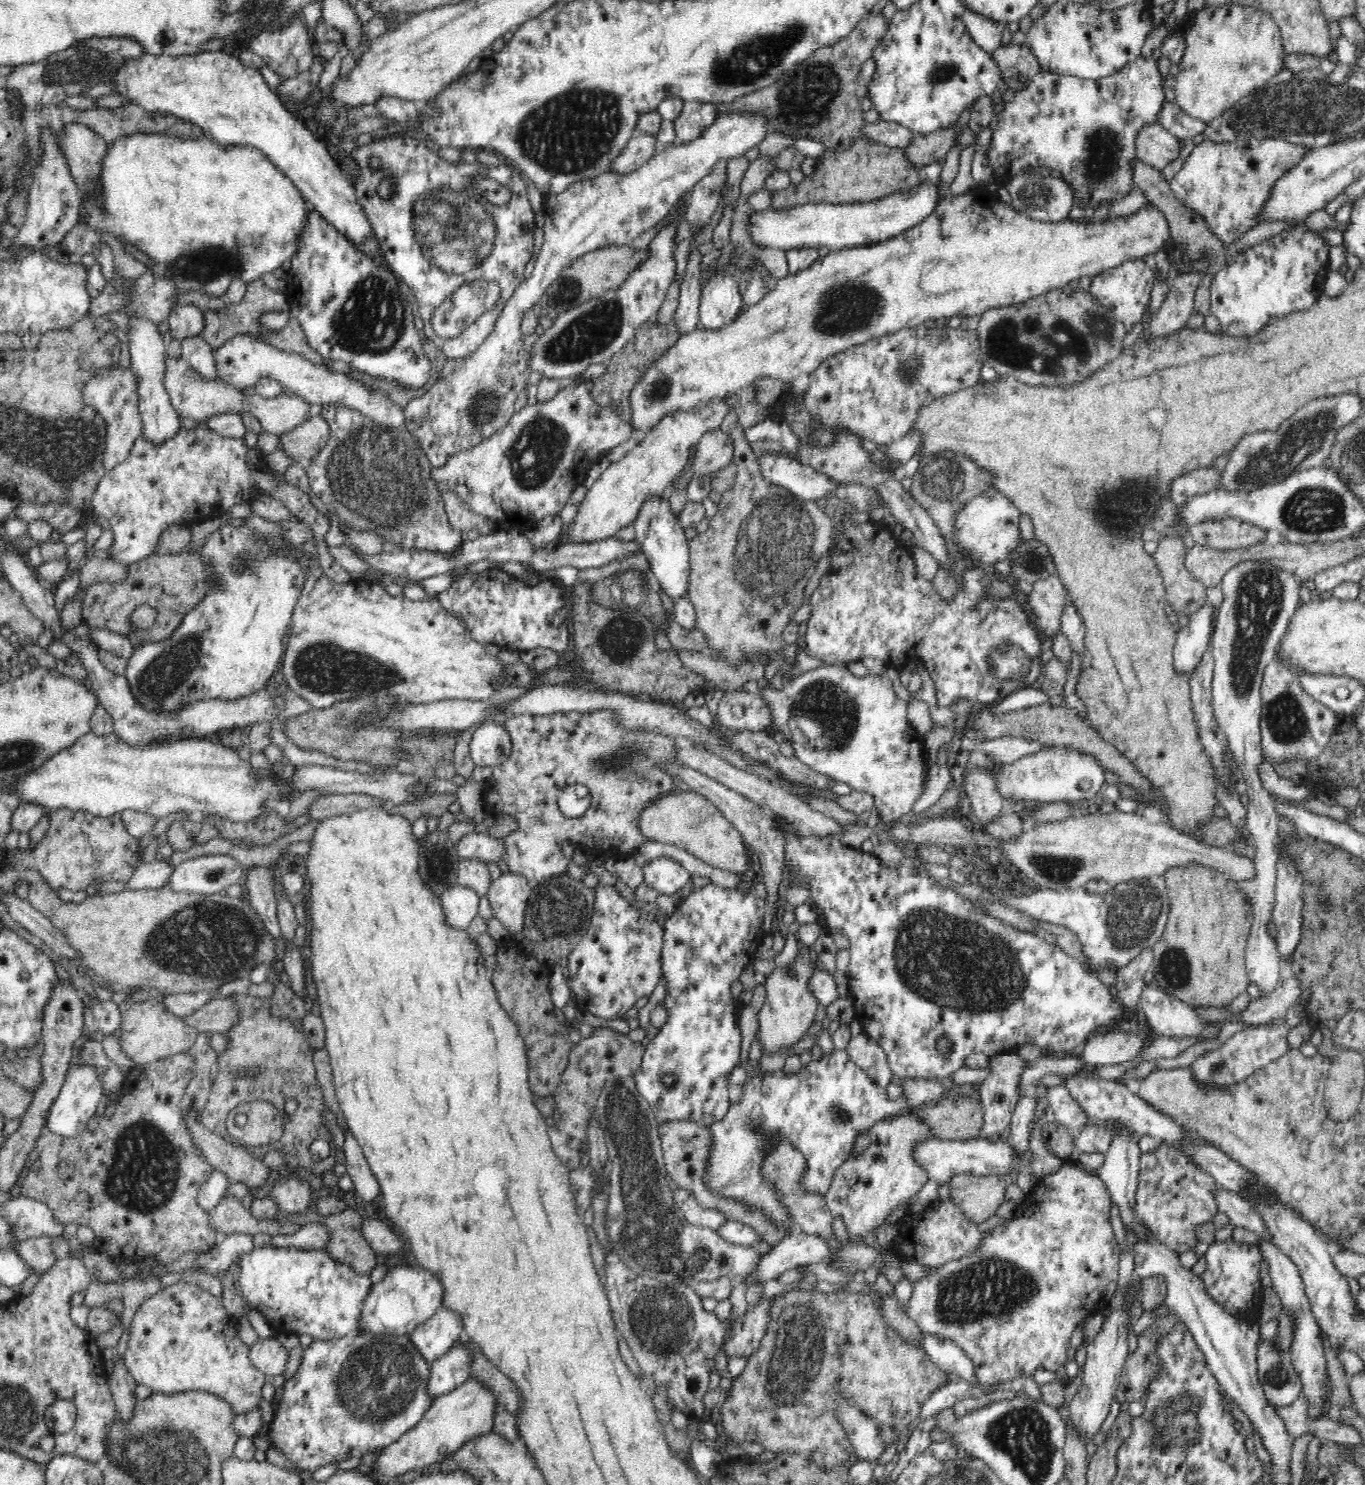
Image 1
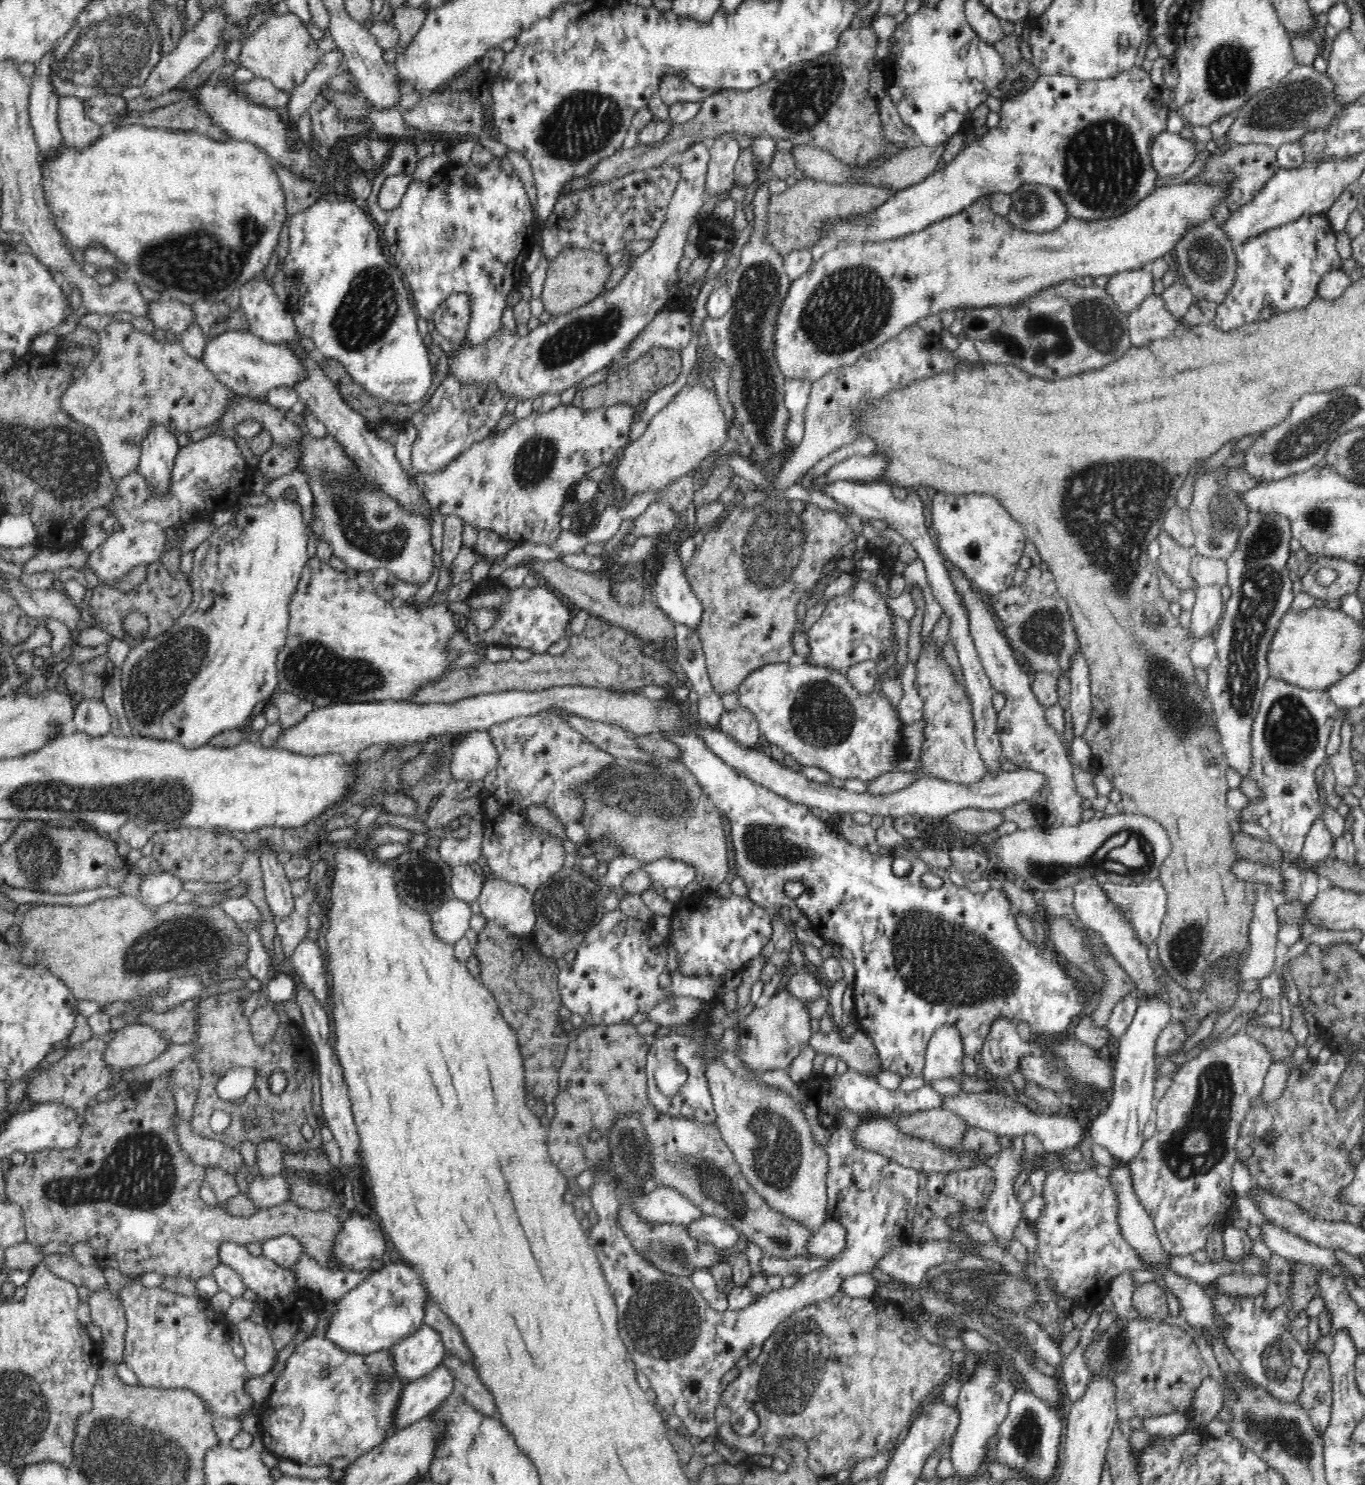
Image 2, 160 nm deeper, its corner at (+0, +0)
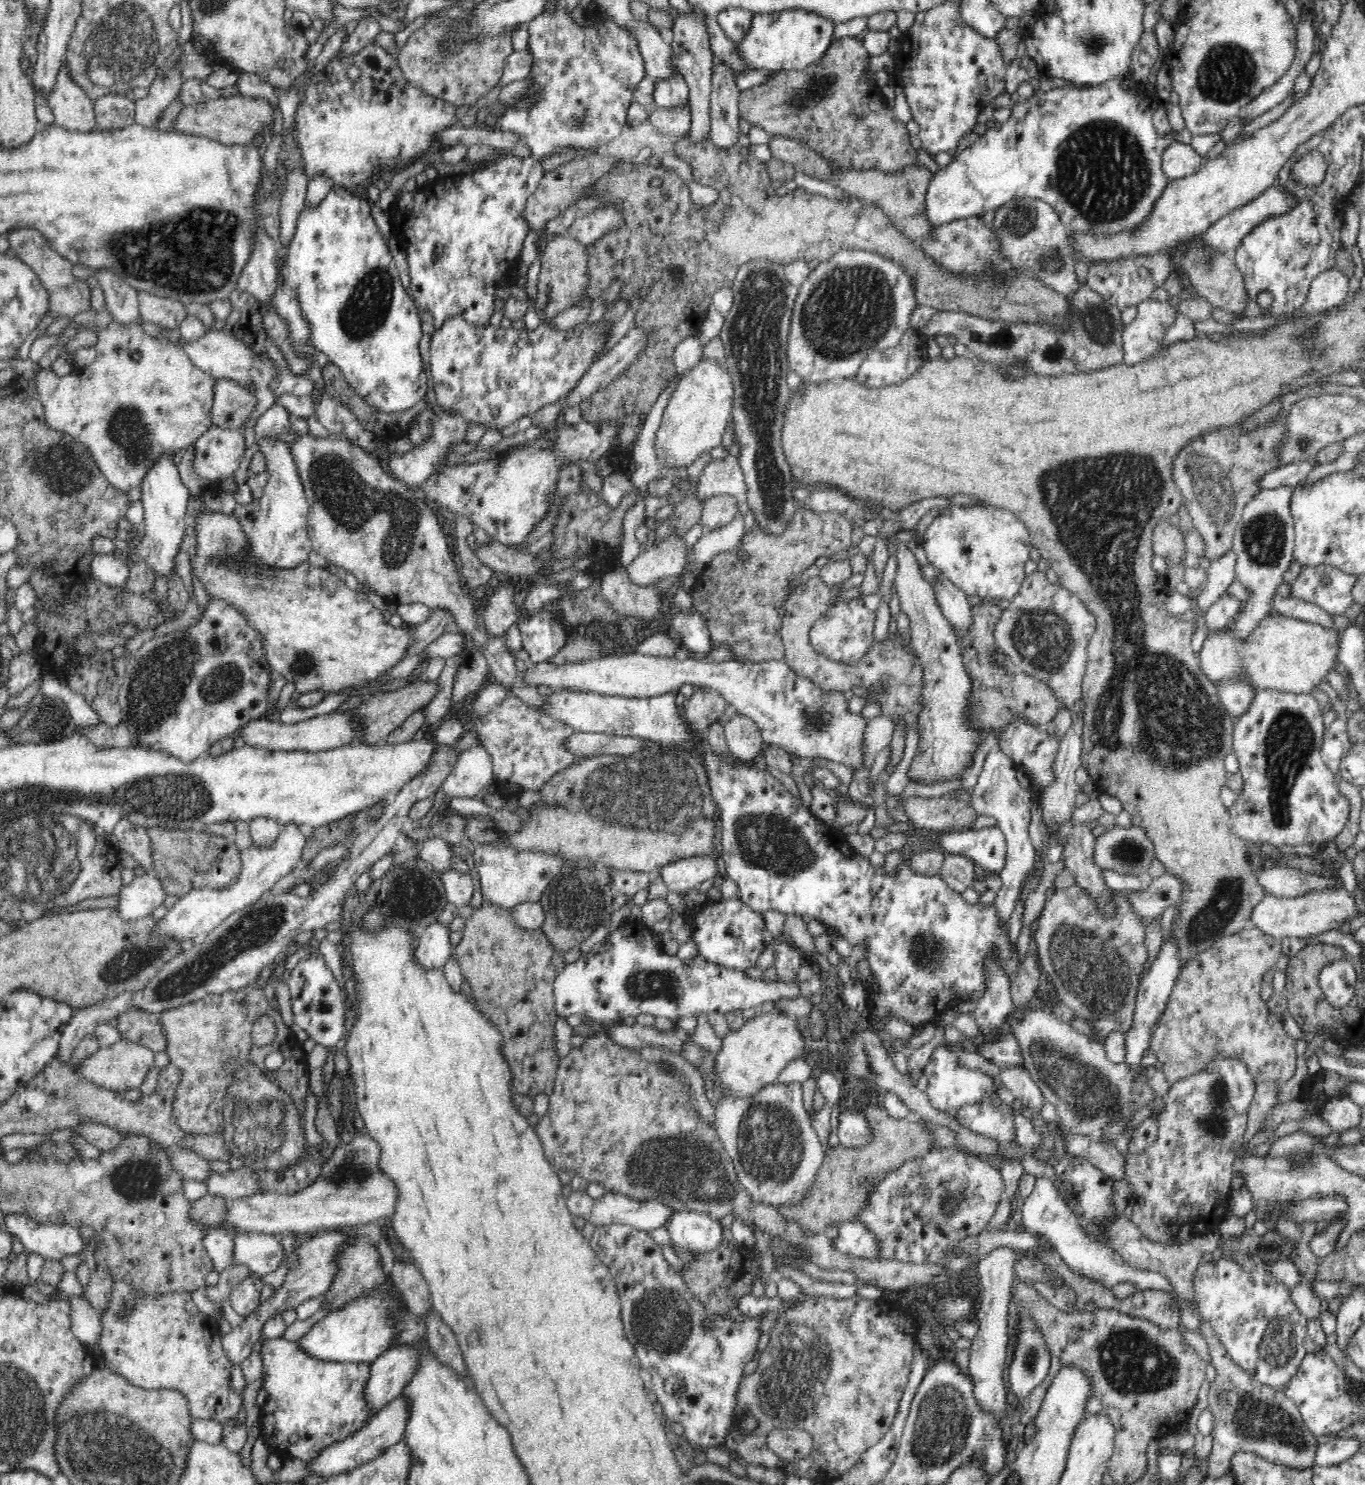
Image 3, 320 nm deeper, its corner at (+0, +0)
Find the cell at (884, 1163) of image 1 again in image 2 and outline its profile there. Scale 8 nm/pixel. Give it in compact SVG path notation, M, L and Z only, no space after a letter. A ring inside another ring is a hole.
M845 1126L842 1128L837 1128L834 1130L832 1134L832 1138L830 1138L828 1142L828 1147L826 1148L827 1155L829 1156L829 1170L827 1172L827 1196L829 1197L827 1210L829 1210L829 1218L832 1221L838 1221L844 1228L846 1228L846 1246L833 1258L828 1260L824 1263L820 1268L809 1272L808 1274L802 1275L799 1277L798 1281L791 1287L786 1288L783 1287L778 1290L767 1291L762 1297L760 1297L755 1303L752 1303L749 1306L745 1306L745 1308L740 1310L725 1310L723 1312L716 1311L710 1307L710 1304L701 1298L701 1294L694 1287L692 1281L688 1277L681 1277L672 1274L668 1274L666 1272L659 1271L658 1268L654 1267L646 1257L642 1257L638 1251L634 1251L634 1247L632 1247L632 1241L630 1241L630 1237L624 1233L624 1229L622 1229L622 1225L618 1223L618 1208L619 1208L619 1199L618 1199L618 1191L617 1191L617 1182L614 1178L613 1171L609 1170L607 1162L603 1161L603 1164L600 1164L598 1168L595 1169L594 1172L594 1185L591 1189L591 1204L592 1209L596 1214L598 1214L598 1223L594 1225L590 1231L587 1232L587 1235L590 1239L590 1244L594 1251L596 1251L596 1256L598 1257L598 1262L602 1267L602 1272L606 1277L606 1282L608 1283L610 1292L613 1294L614 1301L616 1301L616 1308L618 1309L618 1332L624 1341L624 1344L627 1346L628 1352L634 1361L634 1364L637 1369L641 1369L643 1373L647 1376L652 1390L655 1390L657 1394L656 1404L658 1405L659 1409L667 1412L667 1414L676 1413L676 1416L679 1416L683 1422L682 1426L684 1426L687 1431L694 1436L695 1441L701 1441L705 1438L710 1438L710 1436L714 1436L718 1438L718 1423L716 1423L715 1419L715 1409L718 1406L719 1397L722 1396L722 1384L720 1380L722 1380L722 1376L726 1374L731 1368L736 1366L736 1362L742 1358L742 1356L746 1356L746 1353L750 1348L754 1348L754 1346L763 1346L764 1342L774 1334L774 1330L778 1327L787 1317L790 1317L799 1309L803 1309L807 1304L817 1303L818 1300L828 1300L831 1296L834 1296L835 1293L841 1290L841 1284L843 1280L846 1280L849 1276L854 1276L854 1274L862 1274L862 1272L871 1272L874 1269L874 1266L878 1264L878 1260L882 1258L882 1256L886 1256L892 1248L898 1248L898 1246L902 1246L902 1244L910 1243L910 1234L915 1232L918 1234L918 1239L915 1238L916 1242L922 1243L924 1241L920 1240L920 1225L923 1226L923 1223L920 1221L918 1223L917 1229L912 1230L912 1222L915 1219L923 1219L928 1220L929 1218L942 1218L946 1220L946 1218L950 1218L950 1216L963 1216L964 1215L964 1208L969 1208L970 1210L974 1210L974 1212L982 1211L984 1214L984 1208L987 1206L987 1202L989 1201L991 1193L994 1191L995 1188L995 1175L992 1165L984 1164L984 1166L976 1166L974 1168L970 1168L970 1171L958 1171L953 1172L950 1175L927 1175L926 1172L919 1172L914 1168L905 1167L901 1164L898 1164L897 1161L892 1160L890 1157L886 1156L884 1153L880 1153L877 1150L870 1149L864 1147L864 1145L860 1145L858 1141L854 1140L854 1137L850 1131Z

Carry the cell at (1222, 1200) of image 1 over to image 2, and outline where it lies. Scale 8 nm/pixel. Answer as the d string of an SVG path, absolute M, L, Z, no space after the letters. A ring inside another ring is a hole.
M1267 1222L1261 1227L1261 1239L1274 1253L1284 1257L1288 1262L1301 1264L1321 1264L1332 1268L1336 1257L1334 1249L1318 1246L1294 1233L1281 1229L1274 1223Z

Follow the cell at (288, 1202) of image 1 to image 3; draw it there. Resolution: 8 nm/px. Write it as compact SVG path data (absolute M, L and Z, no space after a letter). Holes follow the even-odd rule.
M248 1167L230 1170L227 1174L218 1174L212 1171L205 1184L208 1187L208 1193L228 1199L262 1193L258 1172L252 1171Z

